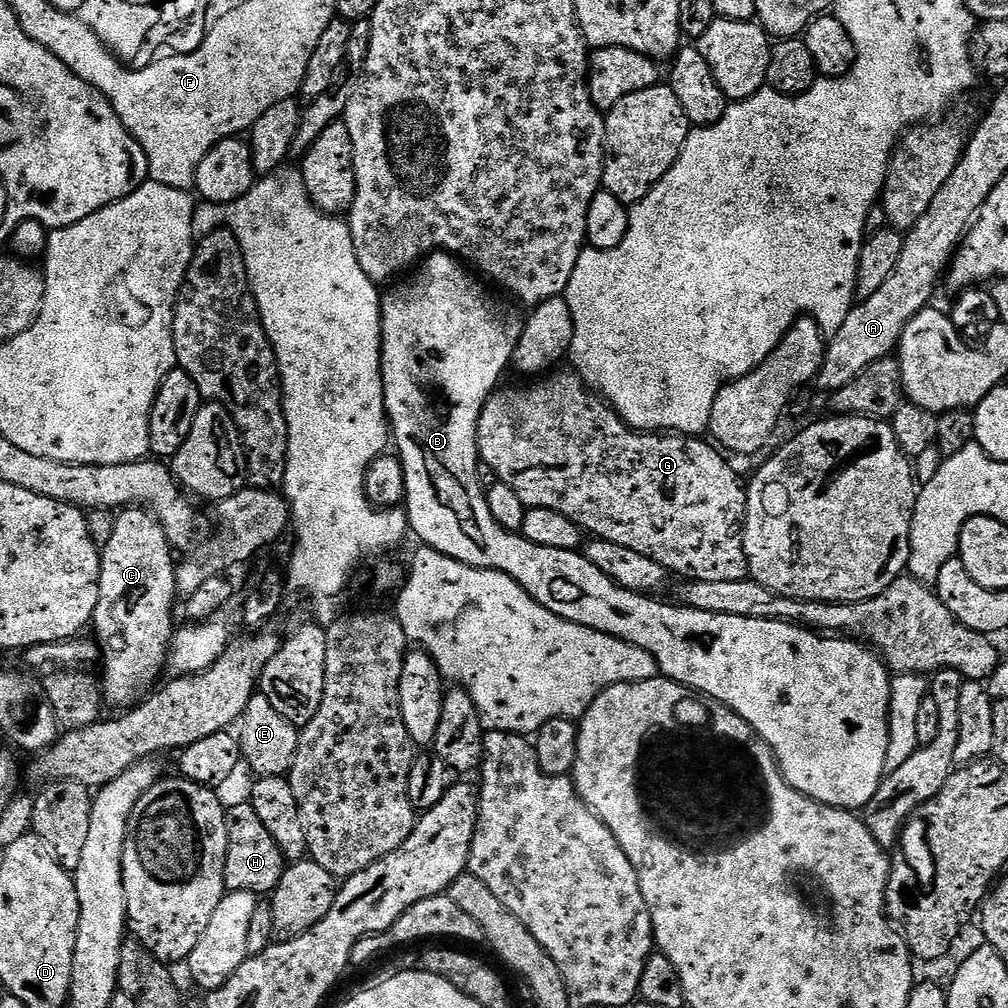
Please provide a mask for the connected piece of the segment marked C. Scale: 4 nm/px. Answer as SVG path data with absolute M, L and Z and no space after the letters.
M128 506L115 517L114 530L100 553L98 602L94 606L90 625L91 631L96 631L94 639L100 645L102 665L104 664L102 696L107 703L109 700L112 704L124 704L120 706L135 705L153 687L151 684L159 676L160 668L162 672L165 667L174 635L172 607L175 604L177 607L178 604L176 564L172 555L174 549L166 538L164 528L151 511L140 506Z

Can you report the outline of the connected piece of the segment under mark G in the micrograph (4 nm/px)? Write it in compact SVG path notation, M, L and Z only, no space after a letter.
M560 371L529 383L529 388L497 387L489 396L476 423L476 445L483 467L485 464L499 483L510 486L525 508L554 510L580 525L585 533L592 532L588 534L595 539L638 550L669 573L684 576L680 578L702 582L749 579L744 549L748 494L745 481L740 481L739 474L724 461L725 453L700 436L637 432L612 411L603 396L589 390L575 371Z

